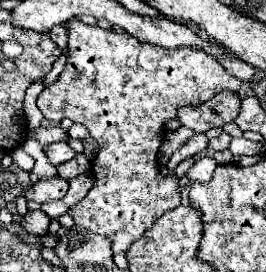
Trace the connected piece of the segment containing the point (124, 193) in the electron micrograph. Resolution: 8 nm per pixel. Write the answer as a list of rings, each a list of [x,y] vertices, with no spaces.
[[[76,17],[68,19],[64,27],[66,27],[66,31],[68,31],[68,59],[66,59],[64,71],[58,75],[58,79],[56,79],[54,83],[50,83],[48,87],[44,87],[44,91],[38,95],[38,109],[42,111],[42,115],[44,115],[48,121],[54,121],[54,123],[60,123],[64,117],[72,119],[74,123],[82,123],[82,125],[90,131],[90,137],[98,143],[98,153],[96,153],[96,157],[94,157],[94,161],[92,161],[94,185],[92,185],[92,189],[88,191],[88,195],[86,195],[82,201],[78,201],[68,213],[74,217],[74,223],[76,223],[76,225],[80,225],[80,227],[84,227],[84,229],[88,229],[88,231],[92,231],[92,233],[98,233],[98,235],[108,237],[108,239],[112,241],[112,251],[114,251],[114,253],[126,253],[128,247],[130,247],[134,241],[138,241],[138,239],[144,235],[144,231],[150,229],[150,227],[156,223],[156,219],[158,219],[160,215],[164,215],[164,213],[170,211],[170,209],[176,209],[181,203],[180,185],[177,177],[173,176],[172,179],[171,177],[160,175],[160,171],[158,171],[158,159],[156,159],[156,155],[158,155],[158,147],[160,147],[160,143],[162,143],[162,139],[164,139],[164,121],[176,117],[176,109],[182,107],[182,105],[198,105],[198,103],[204,103],[206,99],[210,99],[212,95],[216,95],[216,93],[222,91],[222,89],[240,91],[240,85],[242,85],[242,83],[240,83],[238,77],[232,77],[216,59],[204,55],[204,51],[196,51],[196,49],[188,49],[188,47],[176,49],[176,51],[164,51],[162,47],[152,47],[150,43],[140,43],[138,39],[130,37],[128,33],[118,35],[118,33],[114,33],[114,31],[100,29],[98,25],[84,25],[84,23],[82,23],[80,19],[76,19]]]

